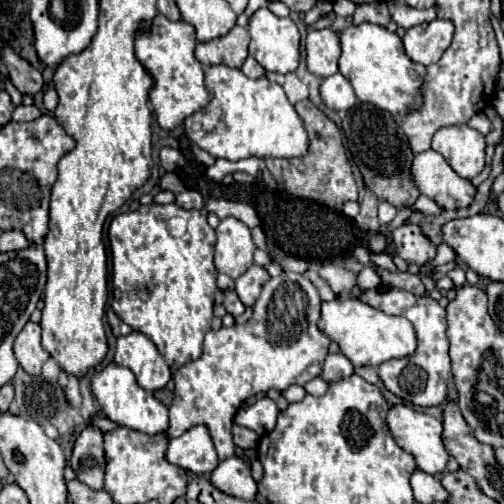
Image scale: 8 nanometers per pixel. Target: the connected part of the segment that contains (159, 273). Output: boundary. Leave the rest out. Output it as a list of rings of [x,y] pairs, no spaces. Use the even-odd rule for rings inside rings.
[[[142,205],[132,213],[116,215],[108,229],[110,251],[112,251],[112,309],[114,313],[130,325],[134,331],[144,333],[154,341],[158,351],[164,355],[170,367],[182,367],[188,361],[194,361],[202,355],[204,335],[210,331],[214,291],[216,291],[216,267],[212,263],[214,255],[214,229],[208,225],[196,209],[180,209],[172,205]],[[156,215],[164,215],[164,221],[158,221]],[[182,219],[182,227],[170,227],[170,221]]]

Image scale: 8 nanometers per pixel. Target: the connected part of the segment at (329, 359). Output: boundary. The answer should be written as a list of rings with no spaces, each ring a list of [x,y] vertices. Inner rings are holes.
[[[330,353],[326,355],[322,363],[322,379],[332,381],[332,379],[346,379],[352,375],[352,361],[344,353]]]

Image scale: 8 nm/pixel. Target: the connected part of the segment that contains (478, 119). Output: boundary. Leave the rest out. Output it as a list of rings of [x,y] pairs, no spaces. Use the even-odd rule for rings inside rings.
[[[480,111],[480,115],[474,115],[470,121],[468,121],[468,125],[470,127],[474,127],[474,129],[478,129],[482,135],[486,135],[490,129],[492,129],[492,123],[490,123],[490,119]]]

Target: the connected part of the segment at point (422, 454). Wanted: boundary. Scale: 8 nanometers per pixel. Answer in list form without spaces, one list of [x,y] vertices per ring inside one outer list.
[[[394,405],[388,411],[388,427],[390,427],[392,437],[396,439],[398,447],[402,447],[404,451],[414,455],[418,469],[422,469],[424,473],[430,473],[430,475],[440,475],[446,471],[450,451],[442,443],[442,421],[438,421],[436,417],[430,417],[426,413],[414,411],[408,405]]]

